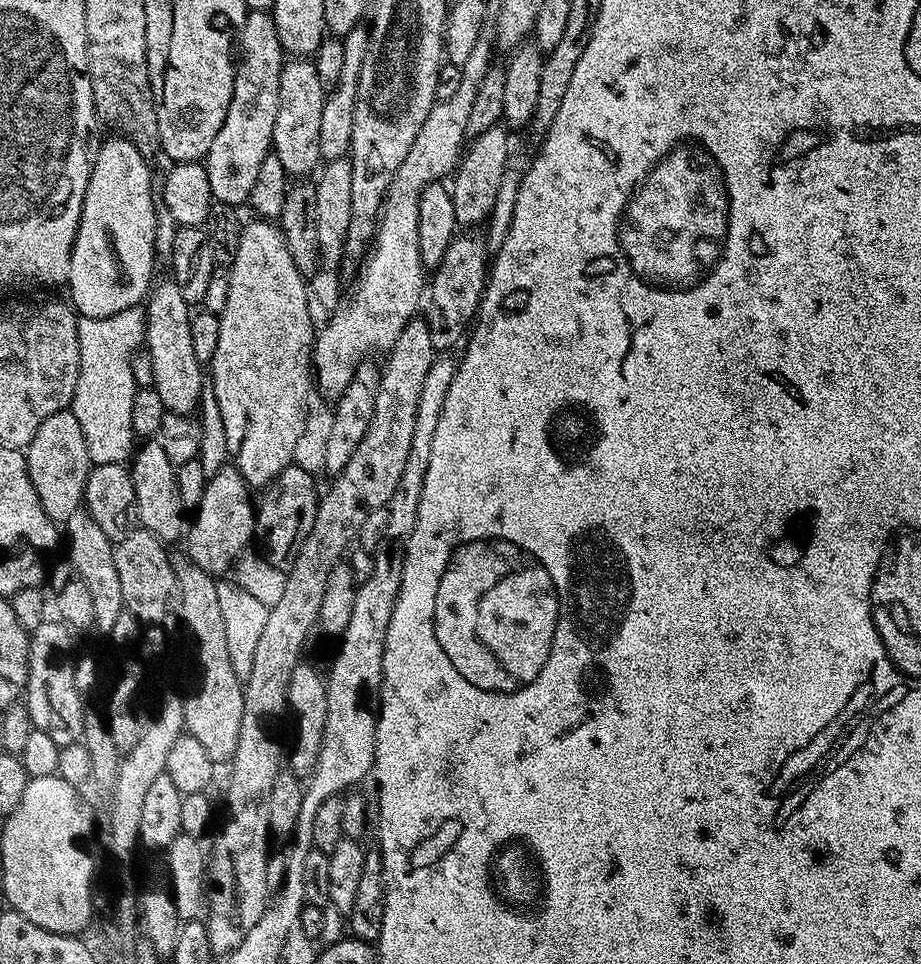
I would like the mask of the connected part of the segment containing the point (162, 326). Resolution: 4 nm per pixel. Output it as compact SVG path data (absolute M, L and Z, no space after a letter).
M165 278L161 284L160 281L153 283L146 297L144 321L144 344L154 372L152 387L158 390L158 398L162 398L164 411L193 415L200 407L206 372L194 354L194 342L190 339L190 306L186 298L182 298L175 280Z

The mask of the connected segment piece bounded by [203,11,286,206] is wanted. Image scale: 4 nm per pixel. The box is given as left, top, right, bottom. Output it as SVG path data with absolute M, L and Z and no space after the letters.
M249 11L244 23L238 28L238 63L235 65L236 77L234 94L230 98L230 110L226 110L226 122L222 122L222 130L218 130L218 135L214 137L214 142L203 161L204 169L208 171L210 178L212 198L217 204L244 206L248 203L250 189L258 179L258 169L262 167L262 158L272 152L274 118L278 118L278 78L285 63L286 53L278 42L278 26L274 26L272 13Z

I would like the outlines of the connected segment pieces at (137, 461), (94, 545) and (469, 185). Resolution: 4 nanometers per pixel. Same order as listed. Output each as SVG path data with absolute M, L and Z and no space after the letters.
M155 438L135 449L130 457L130 471L134 482L134 498L136 499L136 520L139 527L144 528L158 539L171 542L185 535L186 509L182 502L182 494L178 494L177 465L166 458L162 446Z
M81 510L70 514L66 525L68 531L68 552L66 558L82 574L87 588L94 601L94 628L100 634L106 634L114 626L118 614L126 611L122 598L122 585L118 583L118 570L114 570L114 554L112 549L114 542L106 538L105 532L94 522L92 515L87 510Z
M503 127L490 128L473 139L462 152L460 163L456 165L455 173L450 180L454 218L461 229L475 229L472 228L475 224L483 225L492 215L498 190L502 186L502 174L506 174L510 155L507 134L509 135Z

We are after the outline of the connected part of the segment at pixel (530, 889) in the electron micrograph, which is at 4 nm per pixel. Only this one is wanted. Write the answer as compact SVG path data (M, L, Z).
M516 832L516 836L508 836L508 840L500 840L500 844L488 852L484 884L488 884L492 900L496 900L504 912L512 912L512 916L536 920L536 916L544 916L544 908L548 908L548 872L544 872L544 860L540 860L540 852L532 848L532 840L524 840L520 832Z

